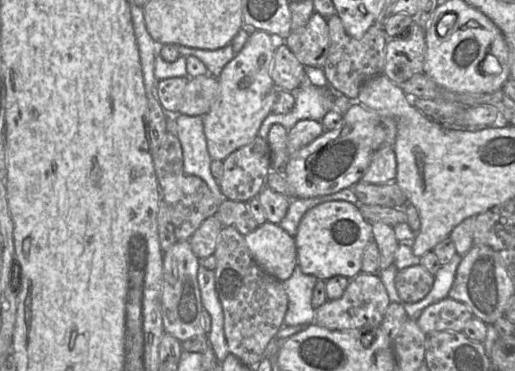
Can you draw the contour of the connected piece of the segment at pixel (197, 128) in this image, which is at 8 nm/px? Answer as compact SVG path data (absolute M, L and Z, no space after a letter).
M178 115L176 125L176 136L182 147L184 172L201 178L219 203L222 203L226 197L211 173L212 159L207 150L202 116Z

